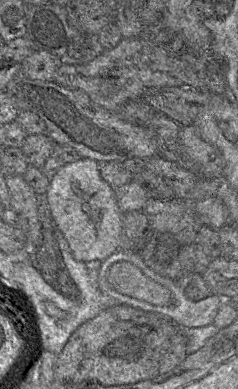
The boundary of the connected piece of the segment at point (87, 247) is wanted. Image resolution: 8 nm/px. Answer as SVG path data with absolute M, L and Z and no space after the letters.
M79 158L64 164L50 179L44 195L55 226L68 242L75 260L103 261L120 249L125 213L117 203L115 189L101 177L97 161Z

